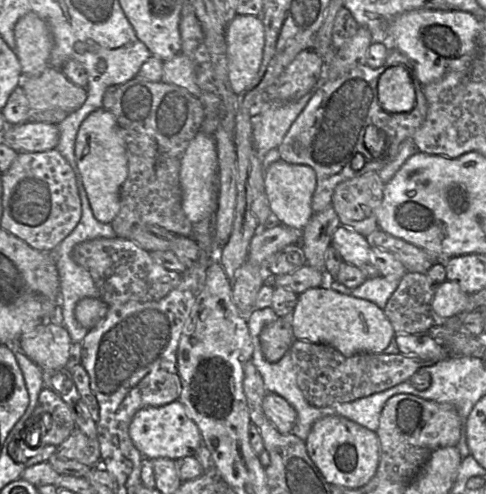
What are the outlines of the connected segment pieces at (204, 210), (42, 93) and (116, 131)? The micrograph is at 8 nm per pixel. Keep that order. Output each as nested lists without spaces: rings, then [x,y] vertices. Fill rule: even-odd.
[[[198,131],[186,148],[180,168],[182,209],[192,224],[215,215],[218,205],[219,174],[216,143],[213,135]]]
[[[54,67],[37,76],[24,77],[21,86],[31,112],[60,109],[70,114],[81,108],[88,96],[86,87],[72,83]]]
[[[101,107],[82,122],[76,136],[75,156],[94,217],[111,223],[120,210],[120,189],[127,178],[128,162],[121,129],[110,111]]]

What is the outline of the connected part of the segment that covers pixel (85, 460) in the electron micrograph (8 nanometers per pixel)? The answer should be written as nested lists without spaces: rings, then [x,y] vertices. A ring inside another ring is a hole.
[[[75,428],[71,435],[57,447],[54,457],[62,460],[75,460],[87,466],[95,466],[101,460],[100,444],[97,438],[89,438]]]

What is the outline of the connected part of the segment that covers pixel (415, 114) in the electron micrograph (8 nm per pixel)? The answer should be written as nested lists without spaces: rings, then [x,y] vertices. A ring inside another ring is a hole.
[[[391,45],[381,67],[373,69],[362,65],[335,80],[323,81],[323,85],[291,125],[277,148],[281,160],[290,164],[307,165],[315,171],[317,186],[312,197],[314,213],[332,205],[332,196],[339,183],[360,176],[358,171],[369,161],[376,159],[364,145],[364,133],[369,125],[383,130],[389,141],[399,141],[399,146],[404,140],[412,139],[415,131],[425,121],[428,111],[422,87],[410,60]],[[397,66],[406,68],[414,83],[415,105],[409,112],[388,113],[378,101],[378,81],[385,70]]]

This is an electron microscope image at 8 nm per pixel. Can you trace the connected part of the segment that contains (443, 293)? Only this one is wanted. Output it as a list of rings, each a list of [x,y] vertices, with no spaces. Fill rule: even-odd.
[[[446,280],[436,287],[432,308],[438,319],[448,319],[465,310],[468,298],[457,282]]]

